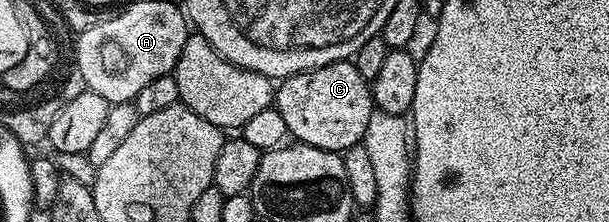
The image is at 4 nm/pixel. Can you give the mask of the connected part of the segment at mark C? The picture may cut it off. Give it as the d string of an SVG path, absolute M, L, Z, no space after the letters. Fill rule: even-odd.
M352 59L331 62L280 81L275 88L275 106L294 141L342 154L364 141L367 122L375 111L370 81L355 70Z

